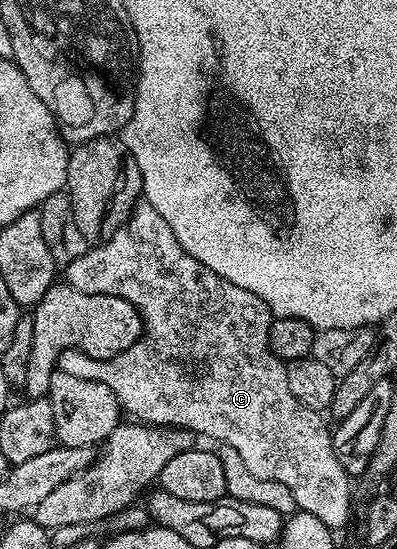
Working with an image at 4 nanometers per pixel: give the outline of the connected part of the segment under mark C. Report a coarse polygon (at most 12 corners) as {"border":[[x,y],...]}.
{"border":[[152,205],[66,267],[144,336],[56,369],[234,448],[303,513],[347,524],[325,415],[286,380],[274,315]]}

